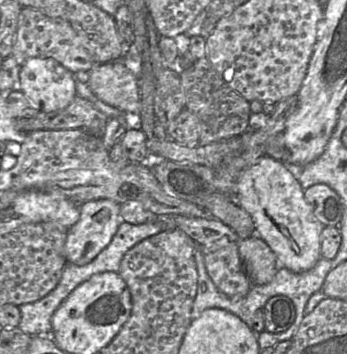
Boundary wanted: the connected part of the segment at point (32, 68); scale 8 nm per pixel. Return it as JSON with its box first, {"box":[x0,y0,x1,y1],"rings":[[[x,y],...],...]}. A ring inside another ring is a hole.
{"box":[18,58,77,112],"rings":[[[29,58],[20,68],[18,87],[42,112],[68,107],[77,96],[75,75],[53,58]]]}

